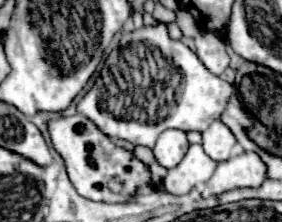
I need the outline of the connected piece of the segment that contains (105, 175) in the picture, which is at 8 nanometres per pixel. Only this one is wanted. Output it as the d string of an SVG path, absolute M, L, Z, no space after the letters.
M72 115L72 117L50 119L48 131L50 131L52 147L64 159L68 177L82 197L92 201L102 201L102 203L126 203L130 201L132 193L138 187L142 191L152 189L150 175L146 167L134 157L134 153L116 147L110 141L110 137L106 137L100 129L96 129L96 125L88 117Z

